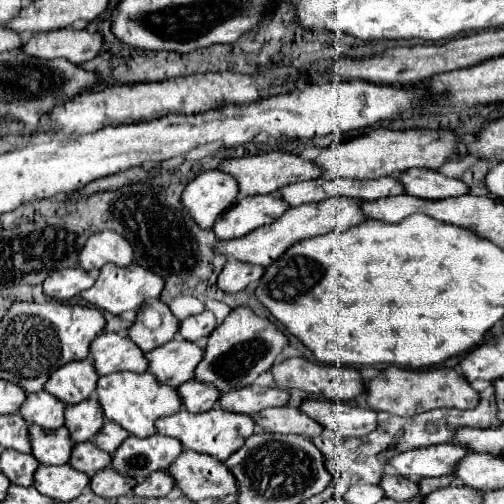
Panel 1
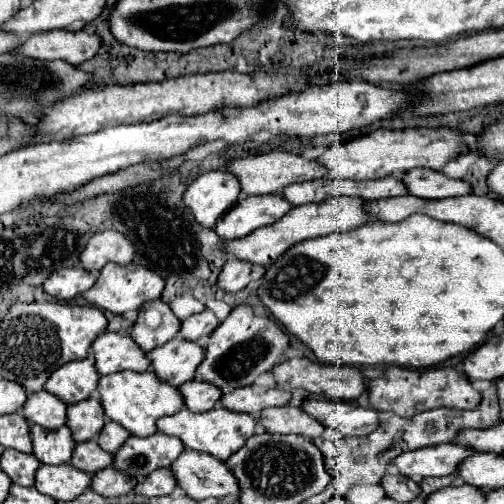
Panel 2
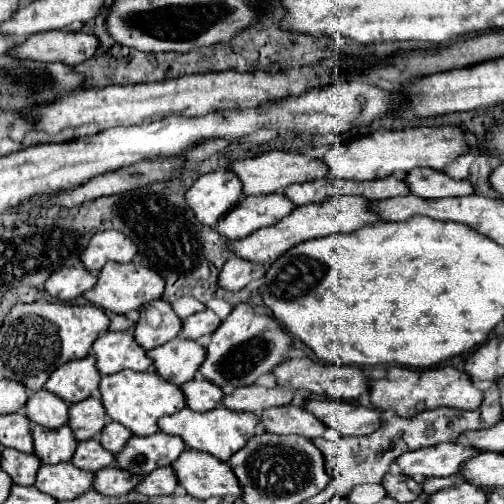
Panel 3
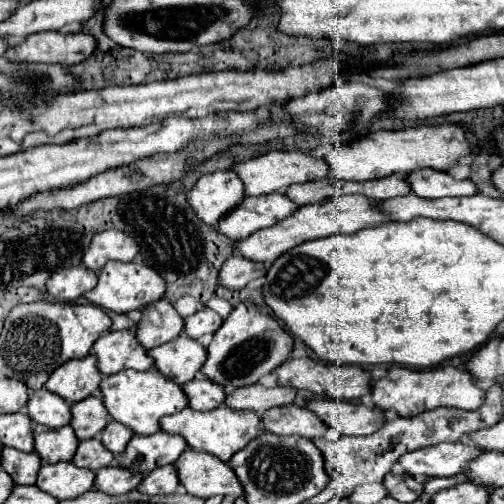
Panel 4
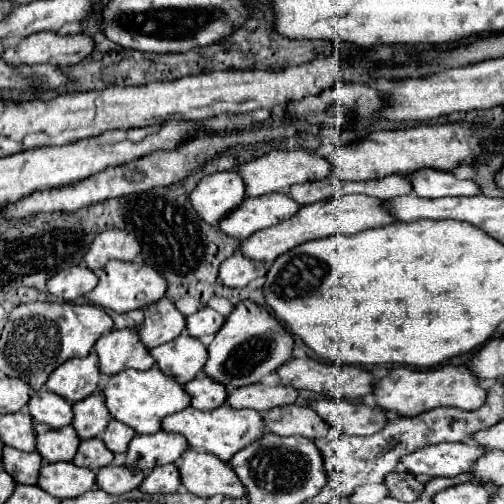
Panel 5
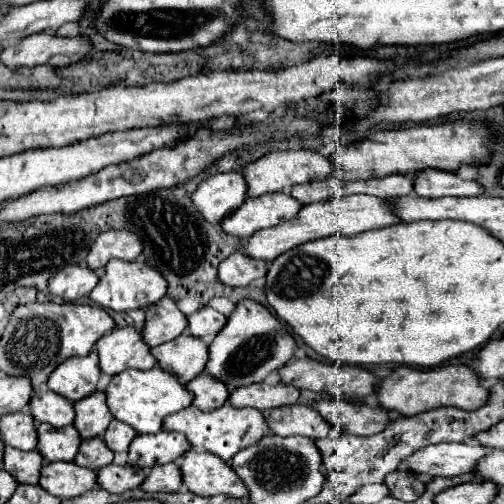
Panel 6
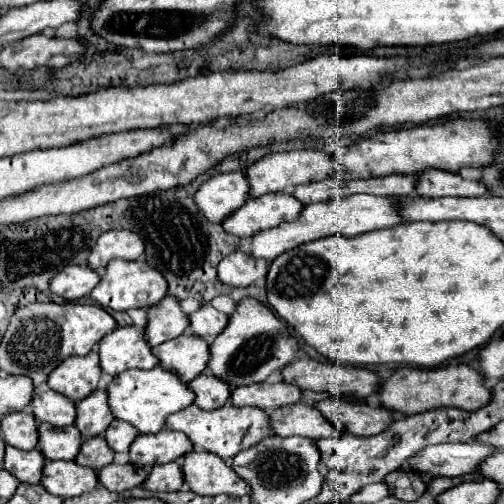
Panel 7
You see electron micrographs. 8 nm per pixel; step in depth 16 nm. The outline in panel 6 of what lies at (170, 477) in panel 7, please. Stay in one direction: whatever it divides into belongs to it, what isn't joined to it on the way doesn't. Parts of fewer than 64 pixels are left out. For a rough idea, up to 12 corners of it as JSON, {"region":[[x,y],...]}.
{"region":[[152,468],[140,484],[144,492],[178,492],[180,468]]}

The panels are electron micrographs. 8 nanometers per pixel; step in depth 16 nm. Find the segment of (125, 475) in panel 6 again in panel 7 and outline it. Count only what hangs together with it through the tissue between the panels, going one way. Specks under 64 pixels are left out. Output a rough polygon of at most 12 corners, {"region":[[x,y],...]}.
{"region":[[108,464],[98,482],[116,494],[142,486],[146,472]]}

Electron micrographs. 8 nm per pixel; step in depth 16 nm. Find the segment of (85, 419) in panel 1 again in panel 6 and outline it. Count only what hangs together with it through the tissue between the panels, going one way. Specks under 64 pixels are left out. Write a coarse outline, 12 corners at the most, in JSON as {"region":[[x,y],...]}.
{"region":[[104,392],[74,404],[80,438],[102,436],[112,414]]}

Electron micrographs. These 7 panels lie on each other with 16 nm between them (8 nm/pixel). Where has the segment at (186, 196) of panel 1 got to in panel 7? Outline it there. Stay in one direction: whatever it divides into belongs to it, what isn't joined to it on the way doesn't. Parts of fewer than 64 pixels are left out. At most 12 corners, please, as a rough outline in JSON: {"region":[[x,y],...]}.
{"region":[[242,172],[208,178],[194,204],[220,224],[248,200]]}

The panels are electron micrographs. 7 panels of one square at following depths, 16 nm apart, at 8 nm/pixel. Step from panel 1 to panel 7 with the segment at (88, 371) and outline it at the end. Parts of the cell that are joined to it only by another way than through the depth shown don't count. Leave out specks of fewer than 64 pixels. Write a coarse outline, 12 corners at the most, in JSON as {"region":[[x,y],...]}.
{"region":[[98,352],[70,356],[48,376],[54,392],[80,402],[96,390]]}

